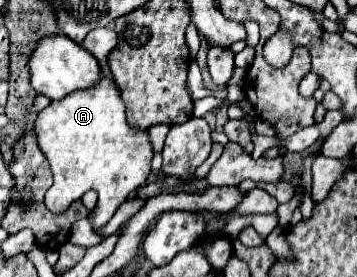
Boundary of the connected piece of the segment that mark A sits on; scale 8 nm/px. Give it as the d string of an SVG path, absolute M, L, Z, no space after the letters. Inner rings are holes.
M98 27L86 35L82 47L90 51L102 65L104 79L90 91L76 91L62 101L52 101L40 111L36 121L38 145L50 163L54 177L52 187L46 191L46 207L52 213L64 213L70 203L82 199L90 189L98 193L97 205L92 220L94 229L102 229L118 205L128 199L150 175L152 145L146 131L134 131L126 121L126 107L120 99L118 87L108 79L108 53L116 47L116 31L110 27Z

